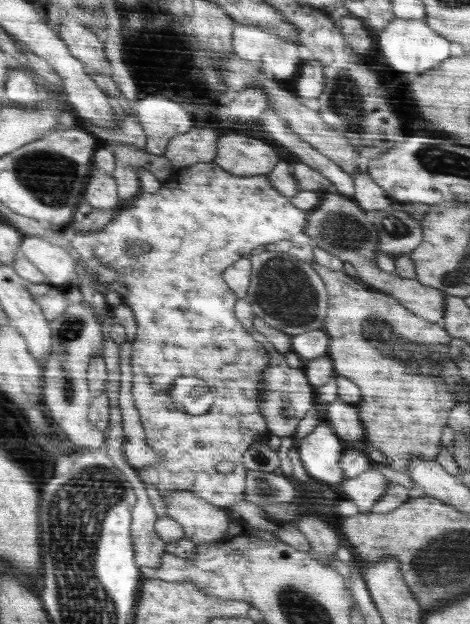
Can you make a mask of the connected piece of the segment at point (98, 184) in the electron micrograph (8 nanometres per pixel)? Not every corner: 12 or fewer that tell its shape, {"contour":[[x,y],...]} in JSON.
{"contour":[[96,169],[84,197],[93,208],[117,211],[111,174]]}

